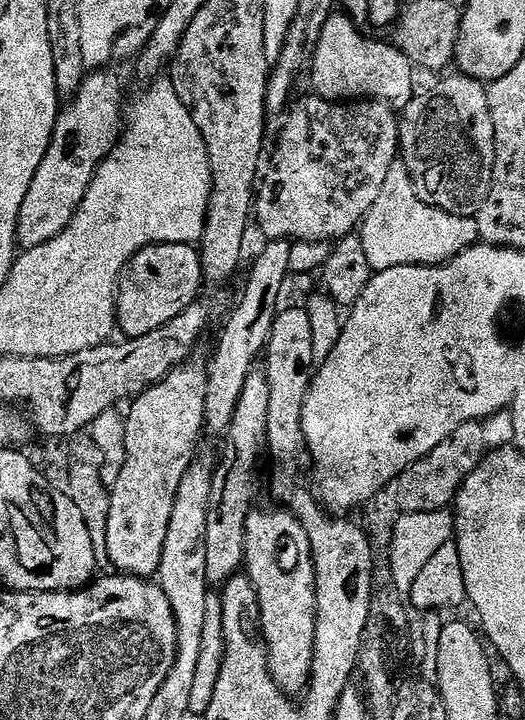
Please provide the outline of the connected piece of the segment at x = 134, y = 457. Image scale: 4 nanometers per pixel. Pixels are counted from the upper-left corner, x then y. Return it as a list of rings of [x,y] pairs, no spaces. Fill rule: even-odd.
[[[189,358],[184,363],[179,364],[166,378],[162,378],[154,386],[147,388],[141,396],[135,397],[131,401],[132,409],[126,412],[127,428],[125,430],[125,462],[122,465],[122,472],[110,487],[110,518],[106,522],[106,550],[110,554],[110,565],[117,573],[129,576],[139,576],[141,578],[152,578],[160,571],[162,562],[162,546],[166,546],[166,530],[170,530],[170,514],[174,514],[174,498],[178,494],[178,486],[182,486],[182,477],[186,475],[186,470],[190,468],[193,460],[197,459],[196,443],[200,440],[200,435],[205,435],[204,415],[206,414],[206,388],[209,361],[207,359],[196,360]]]

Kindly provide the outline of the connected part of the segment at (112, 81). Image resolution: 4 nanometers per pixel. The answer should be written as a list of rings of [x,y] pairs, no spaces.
[[[89,71],[80,89],[60,109],[46,158],[42,158],[34,182],[30,182],[30,190],[26,190],[26,198],[22,198],[16,227],[16,243],[21,249],[40,246],[66,230],[82,198],[86,198],[86,190],[100,168],[101,160],[120,143],[126,124],[126,104],[124,108],[119,78],[108,71]]]

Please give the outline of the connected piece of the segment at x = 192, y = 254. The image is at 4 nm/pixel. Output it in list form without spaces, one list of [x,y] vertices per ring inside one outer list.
[[[162,243],[151,244],[134,254],[134,258],[124,268],[117,288],[117,325],[124,336],[136,339],[142,329],[161,328],[170,318],[174,318],[186,306],[186,294],[196,294],[203,286],[203,272],[199,251],[191,244]]]

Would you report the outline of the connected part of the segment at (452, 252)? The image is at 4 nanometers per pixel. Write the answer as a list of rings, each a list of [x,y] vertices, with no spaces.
[[[403,162],[390,166],[386,182],[374,206],[370,206],[364,215],[364,223],[360,225],[358,235],[362,246],[366,246],[366,258],[370,261],[373,273],[407,264],[445,264],[480,240],[478,222],[473,217],[444,212],[418,196],[418,190]]]

